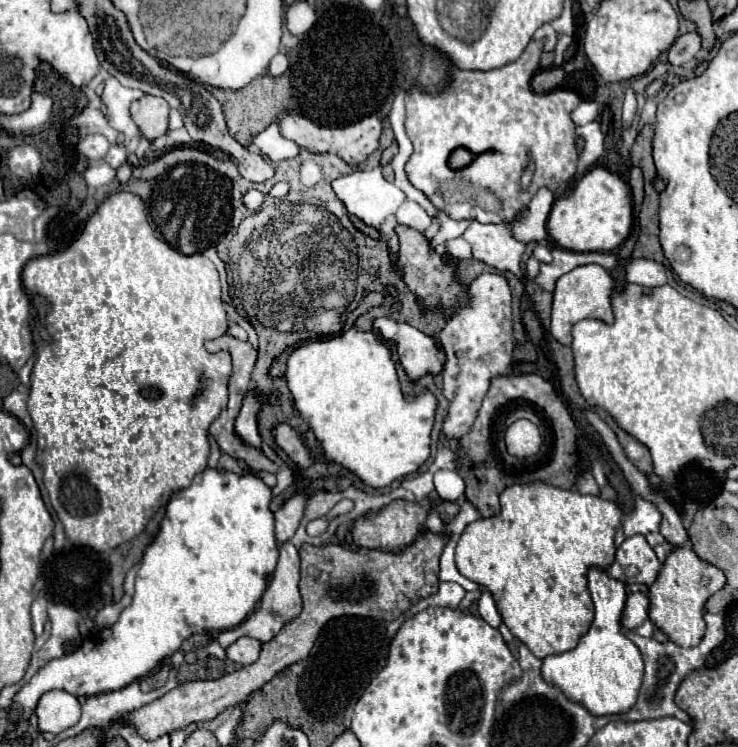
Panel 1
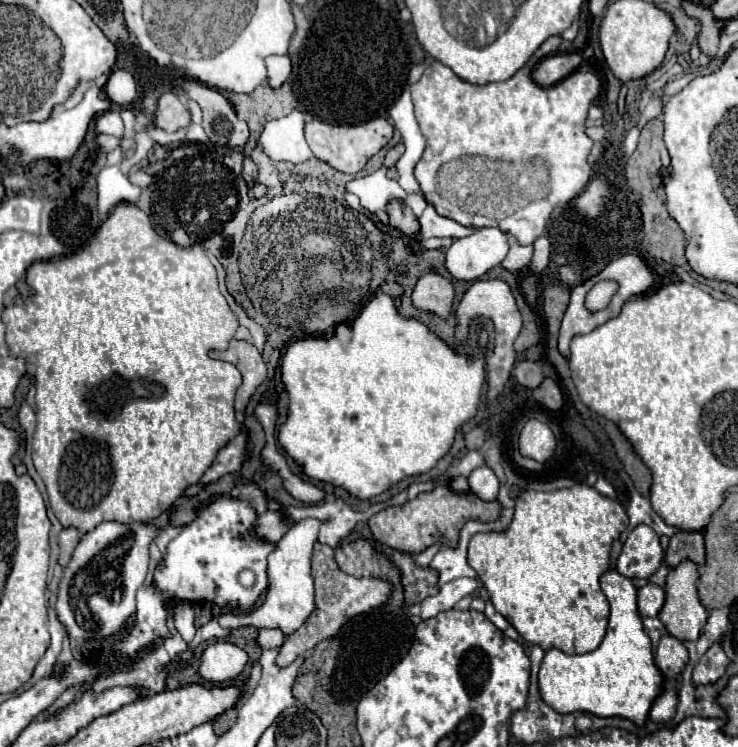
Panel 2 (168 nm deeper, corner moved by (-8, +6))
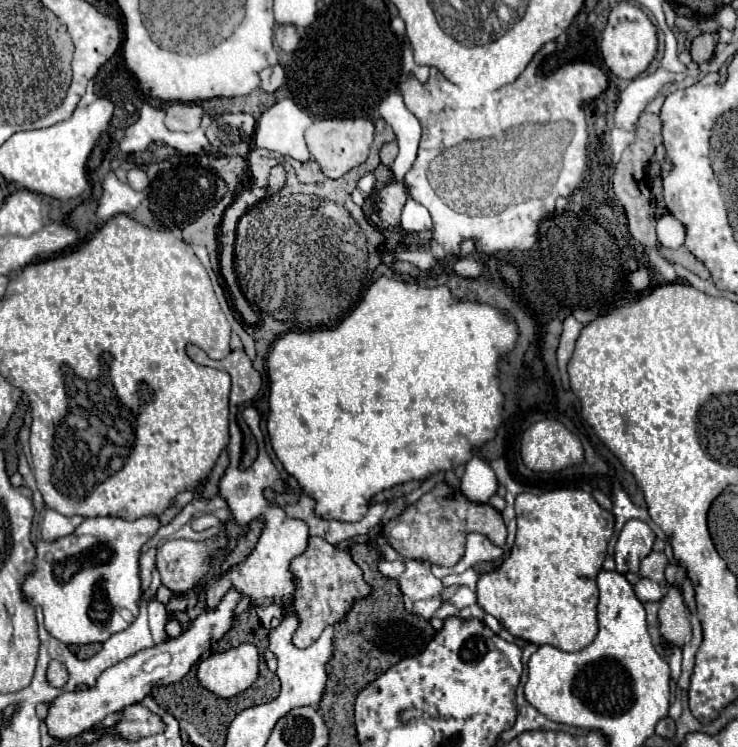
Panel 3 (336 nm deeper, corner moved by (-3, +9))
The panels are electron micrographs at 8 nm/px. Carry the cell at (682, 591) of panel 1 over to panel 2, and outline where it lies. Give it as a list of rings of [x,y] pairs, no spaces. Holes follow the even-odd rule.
[[[682,561],[678,567],[674,567],[666,579],[666,603],[660,609],[658,619],[664,623],[664,627],[668,629],[668,633],[680,641],[696,641],[702,633],[702,627],[708,619],[708,611],[702,607],[700,599],[698,599],[698,589],[696,589],[696,581],[698,581],[698,567],[692,561]]]

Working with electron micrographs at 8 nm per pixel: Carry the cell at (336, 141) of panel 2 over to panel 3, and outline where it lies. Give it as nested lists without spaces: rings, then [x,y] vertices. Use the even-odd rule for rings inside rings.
[[[326,118],[313,122],[313,126],[305,132],[305,140],[313,160],[321,166],[327,178],[339,178],[347,174],[351,168],[363,164],[367,160],[369,148],[373,144],[375,126],[365,118]]]

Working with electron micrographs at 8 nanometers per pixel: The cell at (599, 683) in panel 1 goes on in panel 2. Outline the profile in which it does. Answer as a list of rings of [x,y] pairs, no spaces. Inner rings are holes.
[[[610,569],[600,579],[610,603],[610,619],[604,641],[596,651],[566,655],[560,649],[546,651],[538,671],[538,691],[556,713],[590,713],[596,717],[624,717],[644,727],[648,711],[664,687],[664,675],[654,663],[650,637],[644,631],[636,605],[636,587],[628,577]]]

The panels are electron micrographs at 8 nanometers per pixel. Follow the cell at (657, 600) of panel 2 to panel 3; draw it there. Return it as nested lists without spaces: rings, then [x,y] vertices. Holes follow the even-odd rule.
[[[641,578],[637,584],[635,584],[635,596],[645,604],[645,602],[659,602],[663,598],[663,588],[649,580],[649,578]]]

